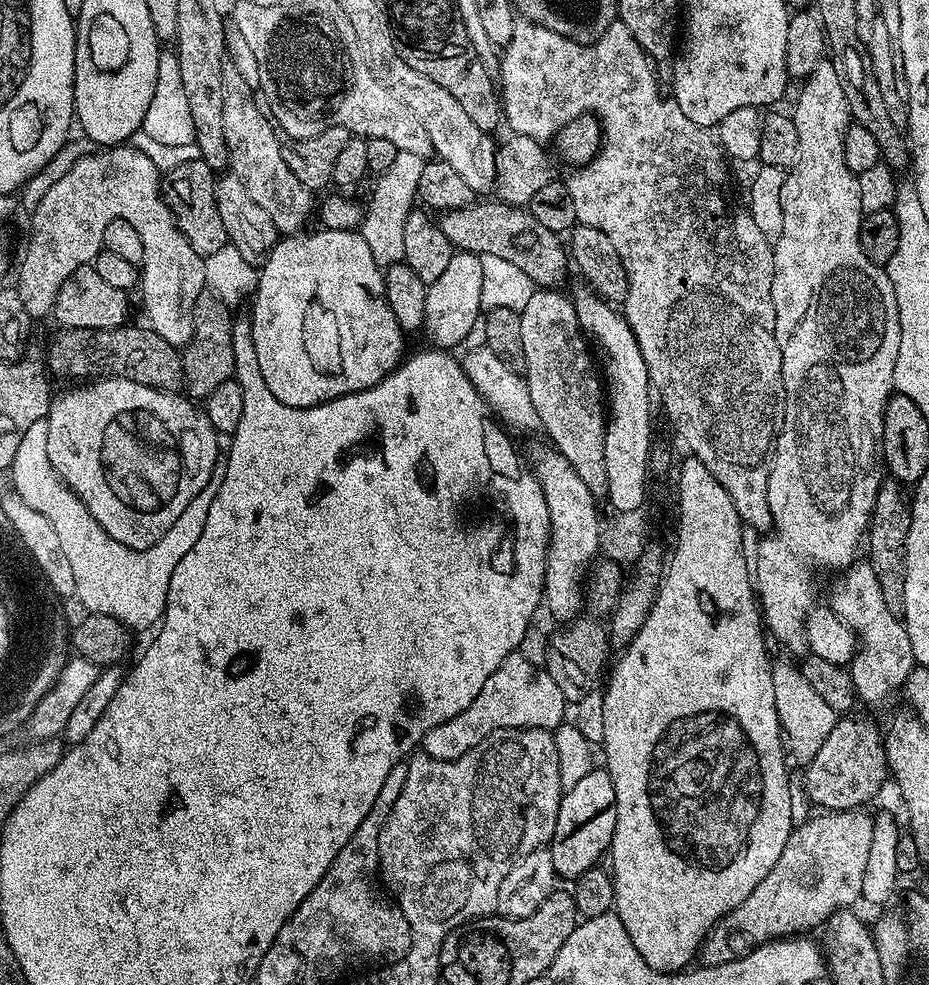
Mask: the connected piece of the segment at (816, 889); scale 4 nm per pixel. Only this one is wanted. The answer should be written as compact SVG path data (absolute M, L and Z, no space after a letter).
M852 808L848 812L830 812L816 814L813 820L805 824L797 823L793 827L790 838L786 838L786 847L778 862L774 862L774 870L750 890L750 898L746 898L734 910L730 910L708 931L700 945L698 960L703 967L713 968L726 962L734 962L746 954L753 952L758 946L768 944L772 940L792 938L797 934L806 934L810 928L819 929L833 913L847 909L855 900L862 897L862 882L866 874L866 862L870 858L870 834L872 833L872 816L867 811Z

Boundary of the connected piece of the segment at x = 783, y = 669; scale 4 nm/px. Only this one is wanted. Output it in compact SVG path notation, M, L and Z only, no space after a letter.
M775 663L772 667L775 709L789 753L802 764L812 761L836 725L838 714L824 698L815 693L799 669L793 665Z

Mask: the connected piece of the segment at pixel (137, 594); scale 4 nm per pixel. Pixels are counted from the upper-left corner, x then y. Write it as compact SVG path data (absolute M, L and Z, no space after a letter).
M47 419L34 422L18 445L18 454L14 454L10 474L20 478L21 484L26 486L34 510L56 524L60 542L64 544L64 551L71 561L75 599L80 599L88 607L89 613L113 616L129 630L159 625L166 606L166 594L170 590L170 578L174 578L178 562L182 562L182 557L192 549L194 542L202 538L202 530L206 530L206 514L210 514L210 502L214 502L214 494L218 494L219 479L209 480L205 488L194 494L190 506L182 510L178 522L174 522L174 526L162 534L158 543L146 550L134 550L110 538L94 514L90 514L79 496L56 473L46 454L47 437Z

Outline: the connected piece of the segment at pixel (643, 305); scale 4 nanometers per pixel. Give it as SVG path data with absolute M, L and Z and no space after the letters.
M517 19L514 34L508 44L503 45L498 73L498 96L502 101L502 116L513 133L529 135L534 141L551 141L557 132L572 119L591 113L599 119L603 139L599 152L588 164L583 165L566 183L570 190L570 198L574 198L574 210L579 223L594 226L594 230L602 230L610 242L614 242L614 250L618 250L618 258L622 258L622 266L626 266L628 275L628 293L622 305L622 315L628 321L630 330L642 350L642 358L646 358L646 370L652 380L655 395L664 403L664 412L676 432L688 443L687 451L696 456L718 478L720 485L730 494L734 506L738 510L741 521L749 529L772 528L772 515L768 505L768 479L772 473L771 454L776 446L776 438L780 427L784 424L784 383L782 382L782 350L778 350L778 342L774 334L774 302L770 298L770 286L774 278L774 258L772 257L773 241L762 234L755 225L751 211L732 208L728 201L728 192L724 187L728 184L728 168L724 165L725 153L707 128L700 128L690 122L681 107L671 95L660 93L660 84L656 81L653 61L638 46L634 34L620 19L616 19L606 30L604 36L592 44L580 44L556 33L552 29L543 28L532 21Z

